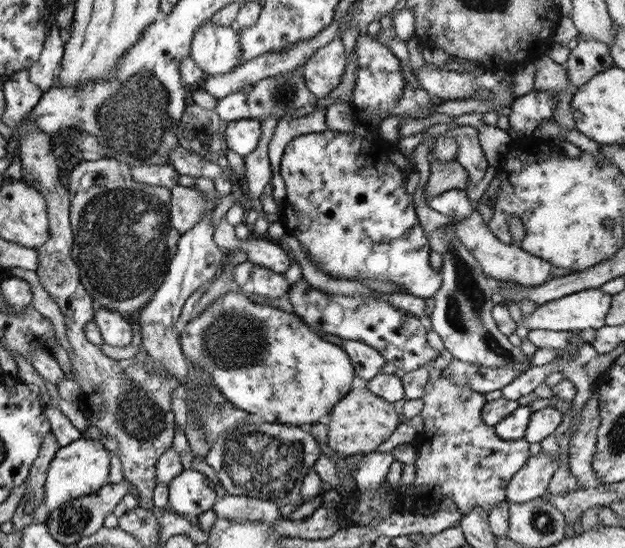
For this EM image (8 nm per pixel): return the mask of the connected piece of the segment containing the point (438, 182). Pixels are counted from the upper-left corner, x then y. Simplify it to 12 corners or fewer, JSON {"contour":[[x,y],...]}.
{"contour":[[429,135],[430,174],[423,189],[430,197],[450,189],[464,190],[468,172],[455,162],[438,163]]}

